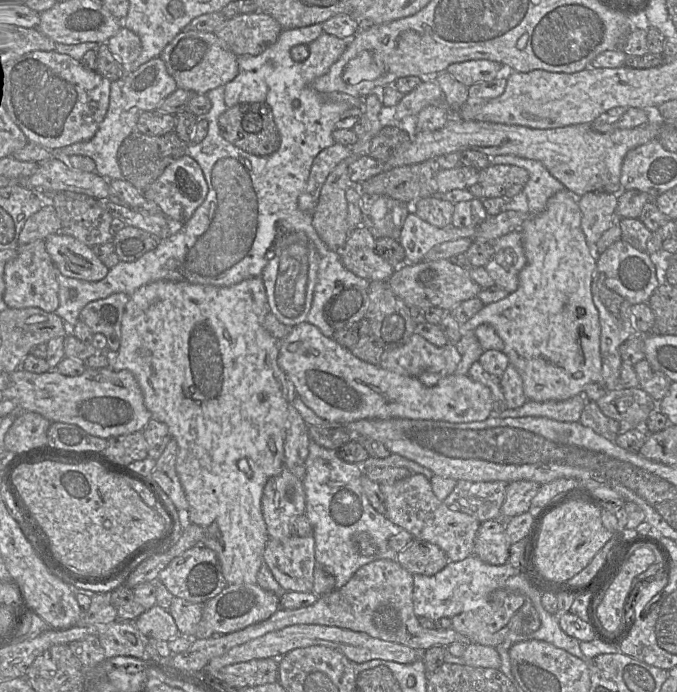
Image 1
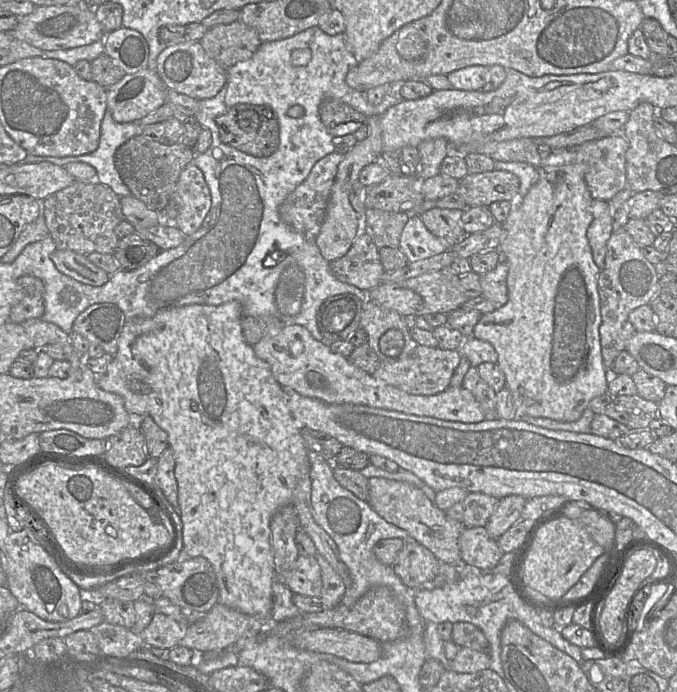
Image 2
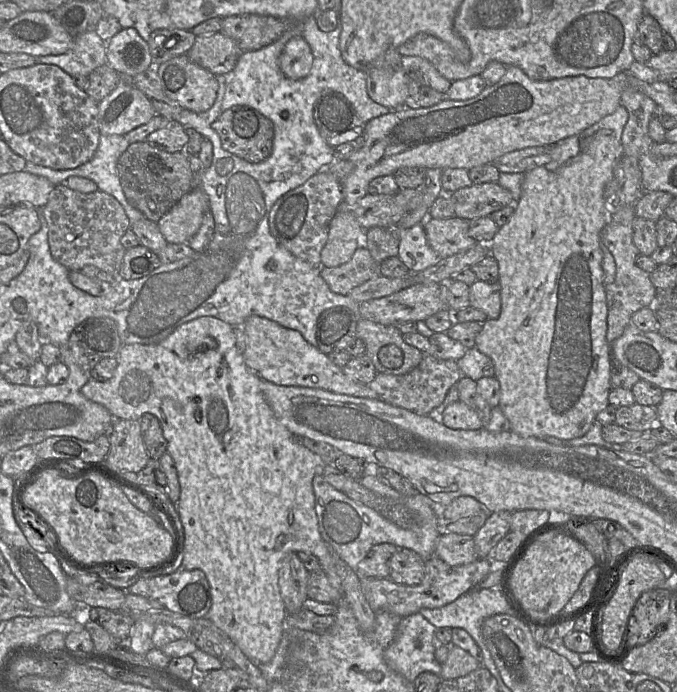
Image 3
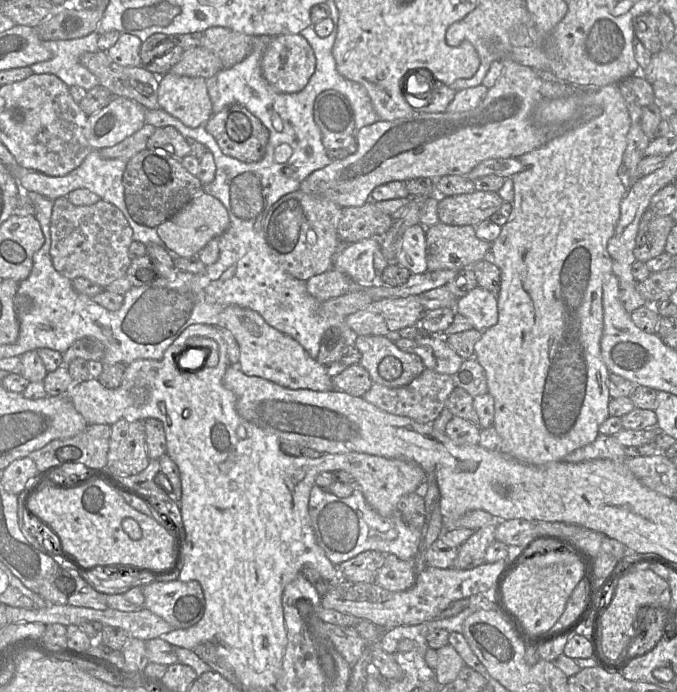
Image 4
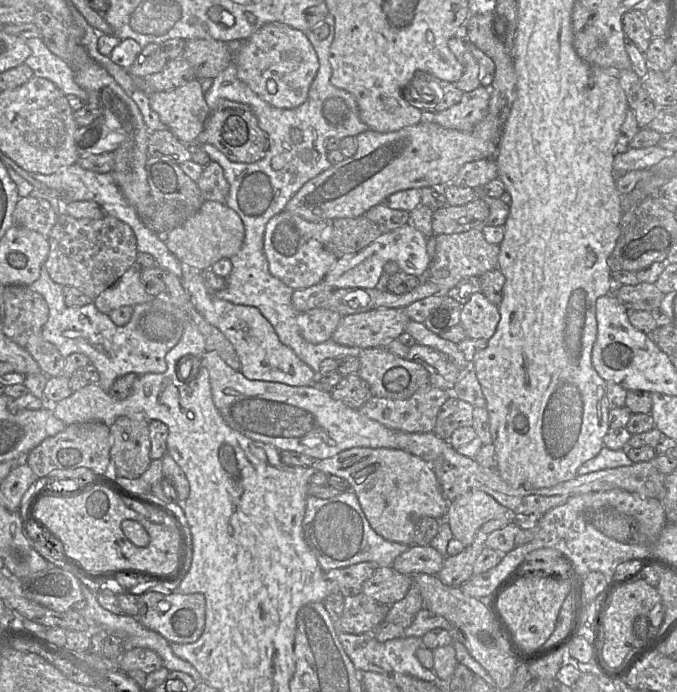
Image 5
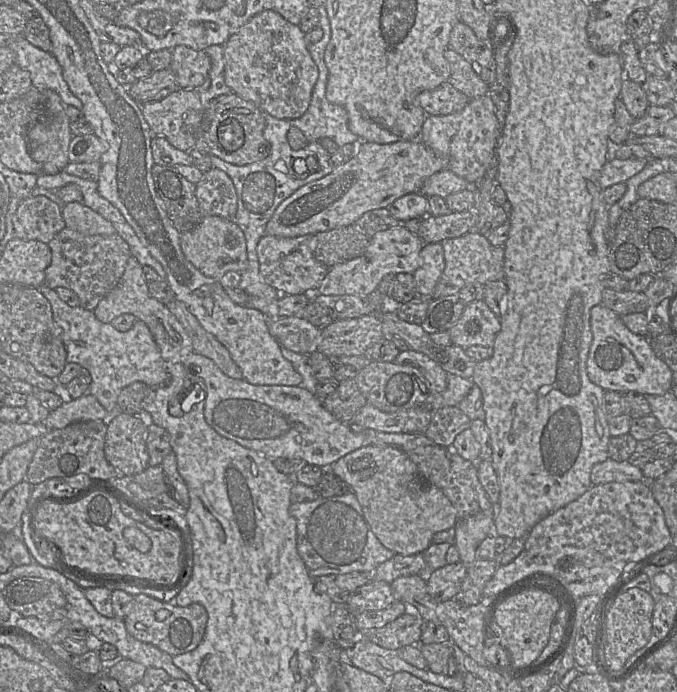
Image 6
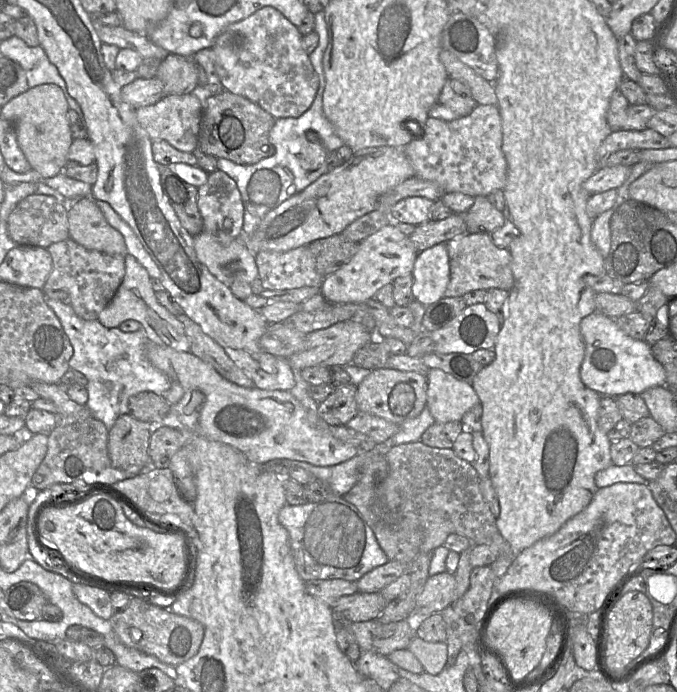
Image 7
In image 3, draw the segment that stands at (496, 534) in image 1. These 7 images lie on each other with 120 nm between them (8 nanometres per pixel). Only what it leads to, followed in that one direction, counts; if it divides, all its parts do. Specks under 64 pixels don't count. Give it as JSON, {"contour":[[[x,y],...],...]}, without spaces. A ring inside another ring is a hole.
{"contour":[[[451,532],[441,533],[434,556],[453,566],[468,564],[478,559],[473,536]]]}

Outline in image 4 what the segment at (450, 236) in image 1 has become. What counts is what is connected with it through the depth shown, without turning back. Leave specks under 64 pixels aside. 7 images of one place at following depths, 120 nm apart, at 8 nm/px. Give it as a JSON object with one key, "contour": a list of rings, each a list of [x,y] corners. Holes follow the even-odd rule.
{"contour":[[[416,224],[404,232],[397,263],[413,274],[427,271],[426,228],[424,226]]]}

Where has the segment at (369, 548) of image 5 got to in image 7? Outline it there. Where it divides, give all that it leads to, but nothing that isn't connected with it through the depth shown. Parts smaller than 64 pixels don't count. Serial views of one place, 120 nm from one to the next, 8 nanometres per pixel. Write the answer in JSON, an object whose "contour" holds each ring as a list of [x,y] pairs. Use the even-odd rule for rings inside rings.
{"contour":[[[360,452],[352,459],[333,466],[314,466],[302,461],[276,459],[282,464],[303,468],[316,479],[329,484],[329,492],[322,500],[298,505],[287,503],[278,514],[280,524],[289,534],[296,570],[305,582],[327,579],[354,582],[389,561],[361,512],[345,498],[358,482],[364,458],[364,453]]]}

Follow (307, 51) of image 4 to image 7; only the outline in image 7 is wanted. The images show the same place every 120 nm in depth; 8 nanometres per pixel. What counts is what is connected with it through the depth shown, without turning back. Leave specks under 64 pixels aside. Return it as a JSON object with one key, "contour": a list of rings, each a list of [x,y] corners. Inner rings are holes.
{"contour":[[[264,7],[248,18],[228,25],[212,47],[215,70],[224,90],[256,103],[274,119],[300,117],[311,107],[319,87],[319,77],[302,47],[302,38],[298,28],[273,7]]]}

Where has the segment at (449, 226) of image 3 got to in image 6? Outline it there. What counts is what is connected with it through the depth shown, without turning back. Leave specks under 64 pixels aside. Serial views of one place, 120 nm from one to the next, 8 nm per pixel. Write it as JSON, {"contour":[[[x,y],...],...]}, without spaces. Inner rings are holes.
{"contour":[[[477,231],[440,242],[443,252],[445,267],[434,287],[431,298],[457,295],[459,291],[471,284],[485,285],[489,282],[504,280],[504,247],[493,246],[486,236]]]}

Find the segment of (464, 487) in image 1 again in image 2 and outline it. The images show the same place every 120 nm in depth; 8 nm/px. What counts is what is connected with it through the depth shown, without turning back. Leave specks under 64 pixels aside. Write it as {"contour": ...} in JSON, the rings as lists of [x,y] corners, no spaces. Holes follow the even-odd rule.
{"contour":[[[469,492],[464,500],[445,512],[450,519],[461,522],[465,528],[485,527],[499,500],[483,493]]]}

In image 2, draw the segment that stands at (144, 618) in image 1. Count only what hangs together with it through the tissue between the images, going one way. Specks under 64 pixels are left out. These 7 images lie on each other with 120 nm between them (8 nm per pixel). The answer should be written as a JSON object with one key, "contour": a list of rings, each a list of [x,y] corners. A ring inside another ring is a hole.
{"contour":[[[155,613],[150,624],[139,634],[149,647],[172,649],[185,636],[188,623],[179,623],[163,613]]]}

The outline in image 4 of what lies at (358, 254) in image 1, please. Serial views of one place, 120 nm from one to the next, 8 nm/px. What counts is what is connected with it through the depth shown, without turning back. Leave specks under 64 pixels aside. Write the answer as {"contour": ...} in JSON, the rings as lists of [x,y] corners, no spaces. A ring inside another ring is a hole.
{"contour":[[[334,267],[311,277],[307,282],[307,291],[320,302],[341,296],[352,291],[355,282]]]}

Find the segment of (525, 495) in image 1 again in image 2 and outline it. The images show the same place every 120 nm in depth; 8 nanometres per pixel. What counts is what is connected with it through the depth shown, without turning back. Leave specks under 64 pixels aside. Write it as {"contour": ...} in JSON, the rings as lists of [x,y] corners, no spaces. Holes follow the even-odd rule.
{"contour":[[[509,495],[499,500],[485,528],[495,540],[521,519],[527,499],[520,495]]]}

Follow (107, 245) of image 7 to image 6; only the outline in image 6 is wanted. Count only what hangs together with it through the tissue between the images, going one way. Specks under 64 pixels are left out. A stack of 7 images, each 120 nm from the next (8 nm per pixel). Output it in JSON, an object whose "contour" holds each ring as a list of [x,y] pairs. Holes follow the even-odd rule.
{"contour":[[[71,202],[65,204],[61,211],[66,227],[72,230],[91,236],[109,236],[116,233],[111,222],[83,203]]]}

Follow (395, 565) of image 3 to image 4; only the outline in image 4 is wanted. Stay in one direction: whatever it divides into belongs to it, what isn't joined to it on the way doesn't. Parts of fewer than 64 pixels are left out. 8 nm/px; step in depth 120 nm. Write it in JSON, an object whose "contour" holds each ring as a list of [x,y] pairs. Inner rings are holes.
{"contour":[[[387,554],[373,583],[388,591],[401,592],[411,589],[416,578],[412,561],[404,561],[393,554]]]}

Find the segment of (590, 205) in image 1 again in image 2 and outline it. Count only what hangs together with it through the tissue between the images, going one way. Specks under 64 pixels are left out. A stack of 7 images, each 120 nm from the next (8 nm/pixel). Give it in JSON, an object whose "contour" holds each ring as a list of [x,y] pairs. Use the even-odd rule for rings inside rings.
{"contour":[[[593,199],[591,203],[593,220],[587,230],[587,238],[596,265],[602,269],[605,264],[607,242],[613,233],[610,204]]]}

